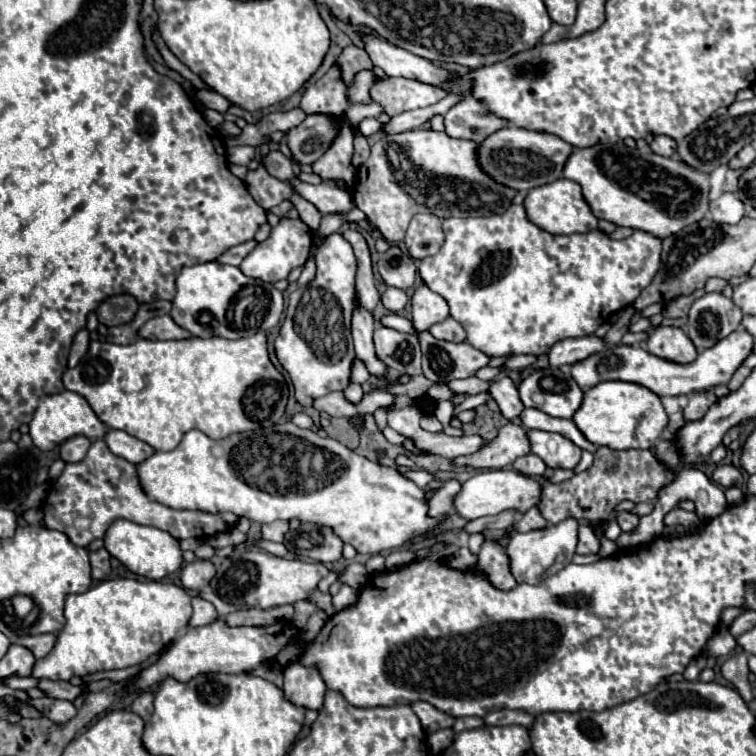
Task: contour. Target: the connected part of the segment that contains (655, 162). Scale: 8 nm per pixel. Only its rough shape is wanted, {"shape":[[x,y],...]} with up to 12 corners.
{"shape":[[615,143],[563,177],[597,219],[665,239],[709,211],[711,175]]}

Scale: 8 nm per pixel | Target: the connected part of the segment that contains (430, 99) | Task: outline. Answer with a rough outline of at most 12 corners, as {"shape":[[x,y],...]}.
{"shape":[[387,77],[371,89],[391,117],[433,105],[445,87]]}

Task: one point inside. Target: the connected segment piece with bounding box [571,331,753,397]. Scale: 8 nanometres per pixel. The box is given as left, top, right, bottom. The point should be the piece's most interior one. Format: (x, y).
(714, 366)

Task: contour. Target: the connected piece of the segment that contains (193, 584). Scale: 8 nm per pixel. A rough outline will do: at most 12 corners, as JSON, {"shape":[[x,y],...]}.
{"shape":[[211,561],[187,563],[181,583],[191,591],[205,589],[213,577]]}

